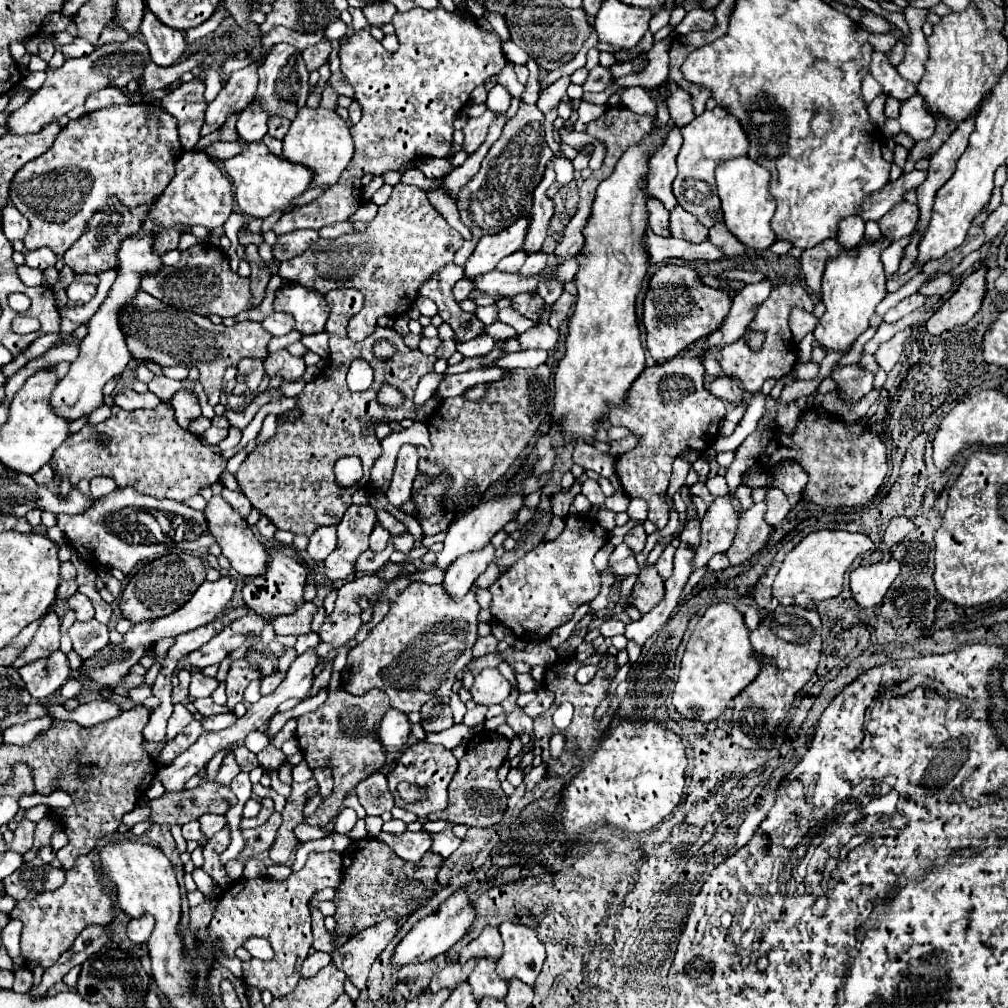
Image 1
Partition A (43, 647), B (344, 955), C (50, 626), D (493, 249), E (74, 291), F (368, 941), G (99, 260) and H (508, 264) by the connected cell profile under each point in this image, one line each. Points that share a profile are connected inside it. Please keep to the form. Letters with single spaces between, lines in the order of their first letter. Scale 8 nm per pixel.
A C
B F
D
E
G
H

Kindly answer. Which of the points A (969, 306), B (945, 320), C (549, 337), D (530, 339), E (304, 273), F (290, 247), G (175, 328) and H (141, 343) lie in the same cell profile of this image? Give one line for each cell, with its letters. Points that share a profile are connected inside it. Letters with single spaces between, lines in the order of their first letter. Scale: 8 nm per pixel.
A B
C D
E
F
G H

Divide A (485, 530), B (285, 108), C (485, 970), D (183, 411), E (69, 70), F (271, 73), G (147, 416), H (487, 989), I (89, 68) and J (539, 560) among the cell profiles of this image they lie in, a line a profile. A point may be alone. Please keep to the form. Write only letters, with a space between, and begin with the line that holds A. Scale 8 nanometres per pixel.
A
B F
C H
D
E I
G
J

